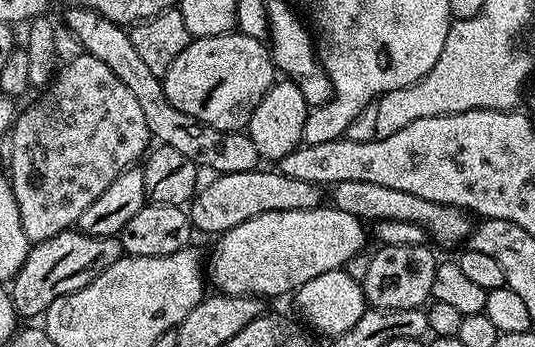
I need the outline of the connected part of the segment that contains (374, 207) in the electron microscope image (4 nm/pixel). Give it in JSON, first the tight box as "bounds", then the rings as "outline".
{"bounds":[329,180,473,247],"outline":[[[366,180],[336,182],[329,198],[338,210],[349,212],[349,216],[357,216],[367,224],[381,220],[401,220],[409,224],[417,224],[427,233],[428,239],[436,247],[462,247],[470,238],[473,229],[472,215],[461,207],[425,200],[422,196],[413,196],[413,192],[401,192],[401,188],[385,188],[385,184],[368,184]]]}

